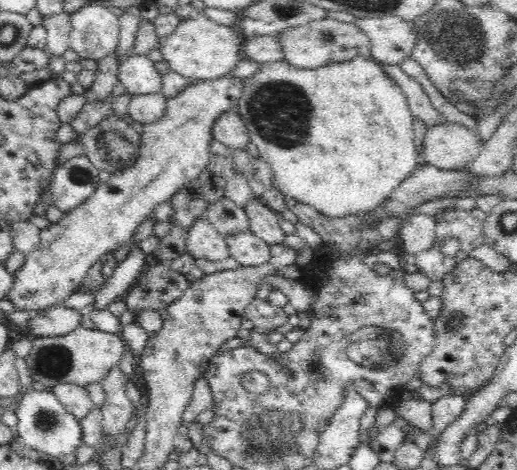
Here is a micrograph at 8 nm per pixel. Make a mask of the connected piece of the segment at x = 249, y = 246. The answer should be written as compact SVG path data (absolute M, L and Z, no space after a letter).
M251 230L226 237L226 243L230 256L245 267L262 266L271 256L270 245L253 234Z

